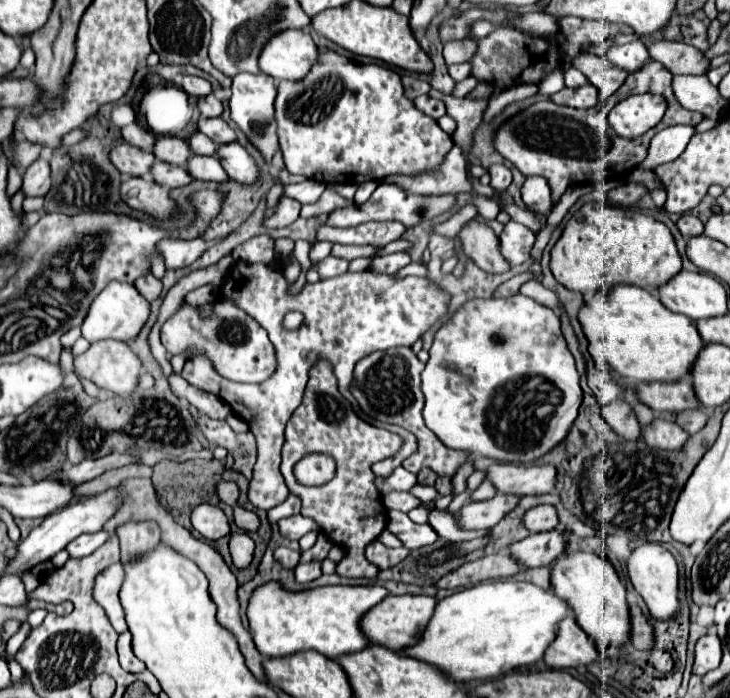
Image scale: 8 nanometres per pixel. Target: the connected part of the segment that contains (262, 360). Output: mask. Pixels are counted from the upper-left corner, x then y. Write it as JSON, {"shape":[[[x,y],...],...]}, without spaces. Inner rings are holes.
{"shape":[[[215,302],[213,316],[209,320],[201,320],[199,312],[183,304],[179,312],[175,312],[163,326],[161,326],[161,342],[169,354],[185,352],[193,348],[193,354],[207,354],[213,362],[215,370],[235,382],[265,382],[277,370],[277,356],[275,348],[267,336],[267,332],[243,310],[233,306],[231,302]]]}

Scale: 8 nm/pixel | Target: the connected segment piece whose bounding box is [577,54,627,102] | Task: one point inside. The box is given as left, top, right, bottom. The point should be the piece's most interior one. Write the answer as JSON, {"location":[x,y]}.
{"location":[606,78]}

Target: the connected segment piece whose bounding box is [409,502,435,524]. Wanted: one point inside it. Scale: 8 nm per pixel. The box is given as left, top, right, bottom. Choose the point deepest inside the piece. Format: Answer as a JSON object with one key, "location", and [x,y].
{"location":[419,515]}

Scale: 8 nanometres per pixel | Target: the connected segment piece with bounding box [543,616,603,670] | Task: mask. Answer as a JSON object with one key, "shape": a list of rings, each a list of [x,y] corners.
{"shape":[[[573,616],[563,620],[557,630],[557,638],[547,648],[543,660],[551,668],[575,668],[579,664],[593,664],[603,656],[603,650],[593,644],[593,638],[577,624]]]}

